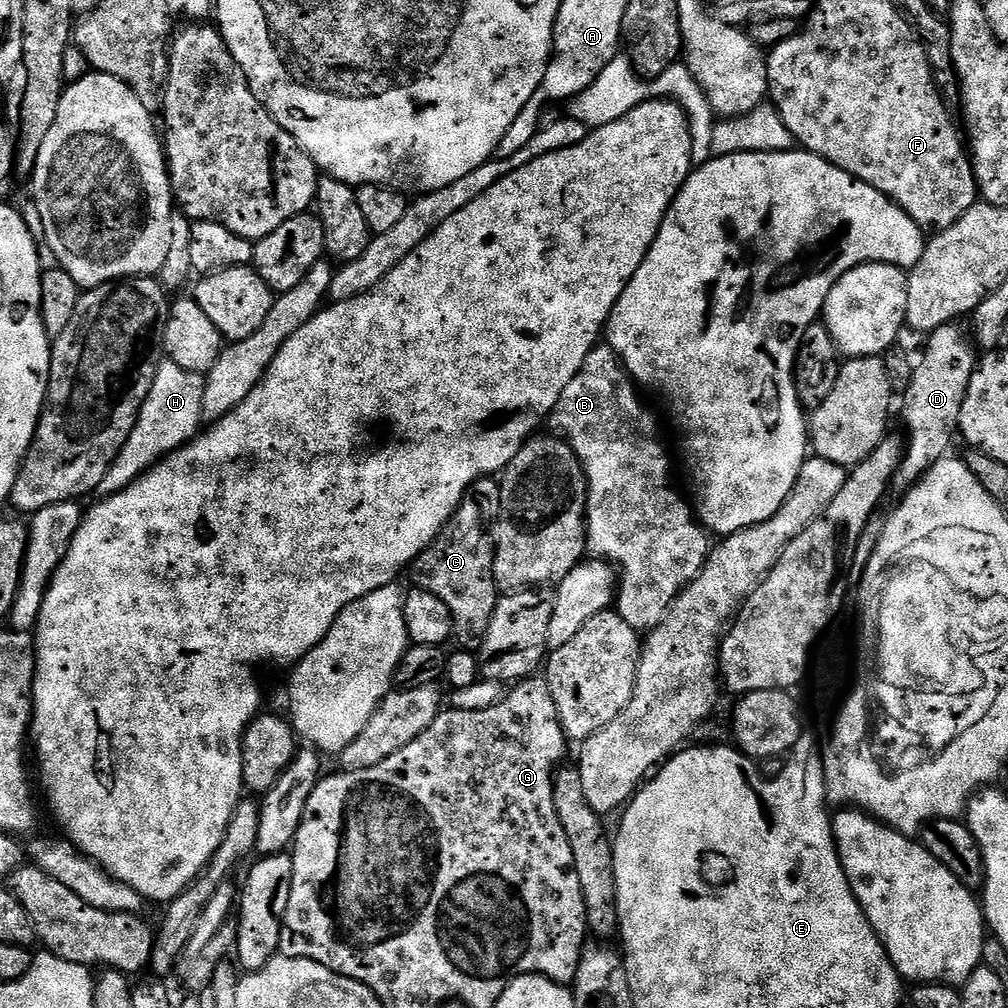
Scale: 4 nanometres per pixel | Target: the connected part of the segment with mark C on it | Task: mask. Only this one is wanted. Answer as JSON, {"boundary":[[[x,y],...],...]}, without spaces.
{"boundary":[[[495,479],[479,480],[469,490],[448,527],[410,566],[413,585],[446,602],[452,615],[455,639],[464,650],[479,650],[484,645],[494,618],[498,589],[494,564],[497,537],[493,529],[500,518],[500,486]]]}

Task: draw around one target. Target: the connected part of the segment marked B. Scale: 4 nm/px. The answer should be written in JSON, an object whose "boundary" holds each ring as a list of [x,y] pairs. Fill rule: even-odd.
{"boundary":[[[597,346],[593,348],[590,355],[586,358],[586,362],[582,362],[582,370],[578,370],[578,374],[574,374],[574,382],[570,382],[570,386],[566,386],[566,390],[562,390],[562,398],[556,403],[550,417],[551,431],[555,435],[565,439],[572,445],[572,449],[576,451],[576,456],[580,463],[584,466],[584,472],[588,476],[588,546],[587,551],[591,553],[595,559],[608,561],[615,566],[619,572],[618,587],[618,611],[620,617],[626,622],[630,622],[630,626],[638,634],[647,634],[653,628],[662,623],[668,617],[668,611],[672,609],[672,603],[680,596],[680,592],[687,587],[688,583],[695,578],[696,575],[704,568],[710,555],[710,533],[703,523],[698,519],[693,505],[688,504],[680,497],[678,489],[672,485],[672,460],[668,457],[668,448],[664,445],[664,440],[660,437],[660,424],[656,421],[656,416],[640,401],[641,393],[638,391],[637,385],[631,376],[624,369],[624,361],[614,349],[607,346]]]}

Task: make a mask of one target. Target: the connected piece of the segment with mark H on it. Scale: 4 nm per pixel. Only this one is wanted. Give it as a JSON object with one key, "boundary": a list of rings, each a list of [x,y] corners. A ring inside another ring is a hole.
{"boundary":[[[167,358],[161,360],[154,386],[150,386],[150,394],[138,414],[134,430],[118,458],[114,458],[110,470],[106,470],[106,478],[102,478],[98,489],[101,497],[126,490],[126,486],[133,484],[165,456],[196,439],[204,420],[204,382],[205,377],[201,373],[182,370]]]}

